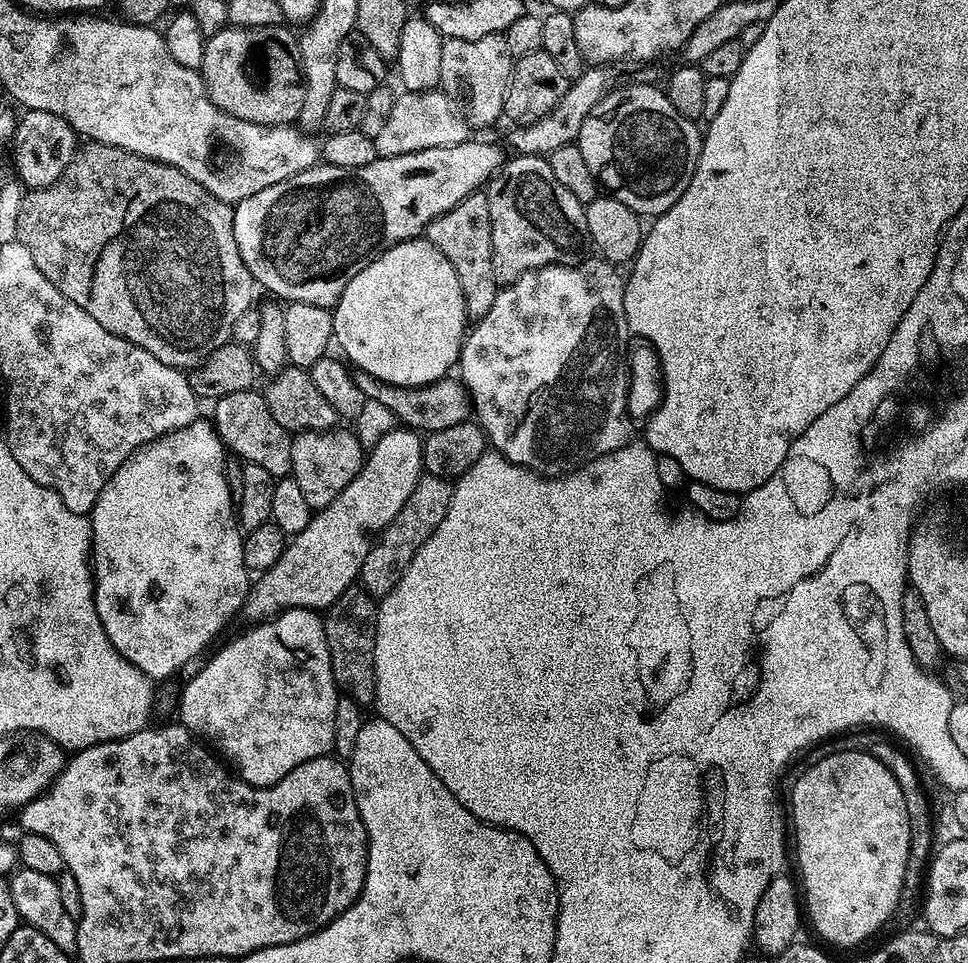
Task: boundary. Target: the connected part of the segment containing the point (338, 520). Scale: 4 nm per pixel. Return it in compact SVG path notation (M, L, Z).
M395 426L384 434L377 444L365 455L364 464L360 467L360 473L350 482L350 486L346 486L346 490L342 490L342 494L338 494L338 498L334 498L334 502L330 502L330 506L319 509L313 515L311 522L306 526L306 530L302 530L296 536L291 537L287 541L282 558L278 558L278 562L274 562L274 566L270 566L270 570L259 573L260 580L251 585L248 589L248 598L244 602L242 609L243 619L248 619L248 622L259 622L267 620L276 615L278 612L284 611L285 608L311 608L313 610L326 610L344 593L348 588L353 587L357 583L360 571L362 570L362 562L366 562L366 554L370 554L372 542L380 535L380 532L394 518L394 514L398 514L398 510L402 510L402 506L406 502L406 498L410 498L410 494L414 494L414 486L420 481L420 477L424 472L424 446L422 436L419 432L412 431L411 428L403 426Z

